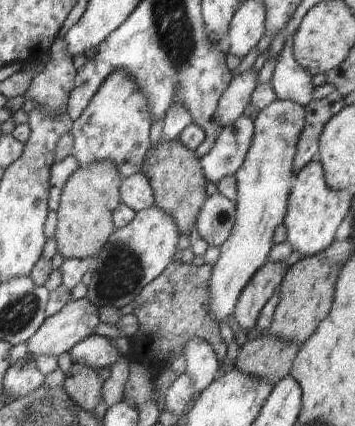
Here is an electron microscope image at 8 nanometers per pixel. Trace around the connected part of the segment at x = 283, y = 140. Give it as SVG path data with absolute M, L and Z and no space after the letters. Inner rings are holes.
M274 100L254 121L254 135L245 161L234 177L237 181L236 221L229 238L219 248L219 259L211 267L209 313L217 325L227 322L245 285L267 262L274 246L275 229L283 224L288 211L289 178L293 173L295 145L305 125L305 109L291 100Z

